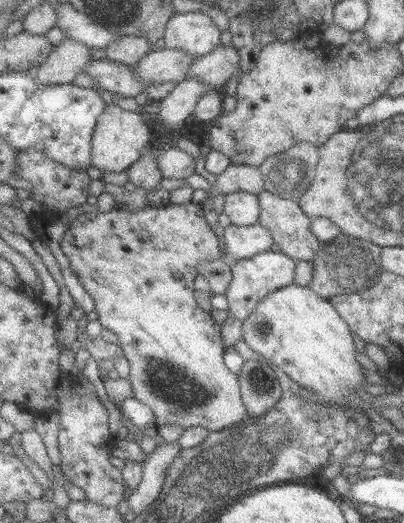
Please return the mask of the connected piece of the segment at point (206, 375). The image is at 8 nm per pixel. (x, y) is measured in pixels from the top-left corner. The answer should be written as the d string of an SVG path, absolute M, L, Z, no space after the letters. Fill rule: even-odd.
M167 203L164 205L146 204L138 211L126 211L126 209L114 209L110 213L96 214L80 214L69 226L64 239L61 240L62 250L68 256L68 260L72 263L72 270L77 275L87 292L95 299L96 312L99 315L99 322L103 328L112 329L120 339L119 344L124 350L125 357L131 363L130 383L136 399L139 399L144 405L150 406L154 410L156 416L156 424L159 425L179 425L186 430L191 427L207 427L211 432L217 432L228 426L240 423L250 417L247 405L244 403L241 392L241 383L239 373L232 373L226 363L224 363L224 353L226 353L226 345L222 339L222 329L220 323L216 323L212 319L209 311L206 311L197 302L195 296L194 281L198 277L198 266L204 262L214 262L222 259L222 249L220 249L220 241L214 233L214 229L208 224L204 210L199 204L177 205Z

